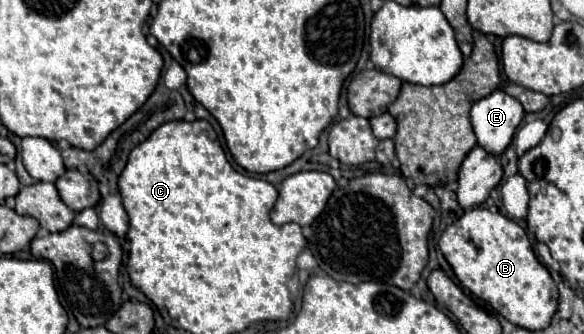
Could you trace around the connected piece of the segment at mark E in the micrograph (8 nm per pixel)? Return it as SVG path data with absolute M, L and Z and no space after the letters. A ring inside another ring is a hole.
M495 90L471 108L471 124L479 146L495 156L505 152L523 118L525 110L519 100L503 90Z

